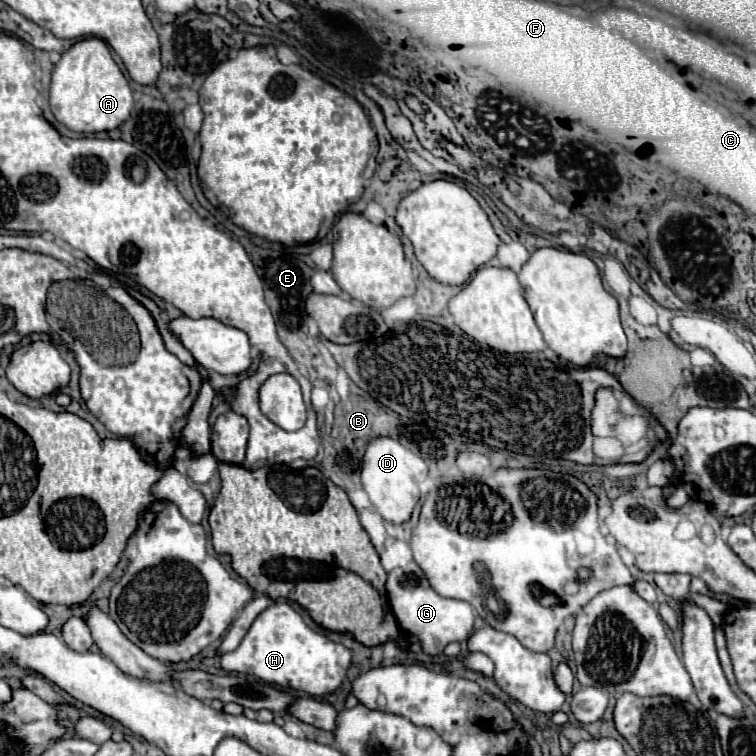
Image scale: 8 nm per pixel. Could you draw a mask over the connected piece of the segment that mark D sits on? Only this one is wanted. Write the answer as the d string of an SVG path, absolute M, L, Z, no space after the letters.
M375 438L365 452L361 482L363 490L367 492L371 504L381 512L387 522L403 524L411 518L413 508L421 498L421 482L427 478L427 464L421 456L413 454L397 440L391 438Z

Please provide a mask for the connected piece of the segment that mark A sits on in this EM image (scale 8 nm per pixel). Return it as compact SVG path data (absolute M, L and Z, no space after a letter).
M83 38L75 42L65 54L61 54L61 60L57 62L51 76L49 104L53 116L73 132L109 132L119 128L129 118L133 108L133 92L127 78L115 64L109 46L99 38Z

